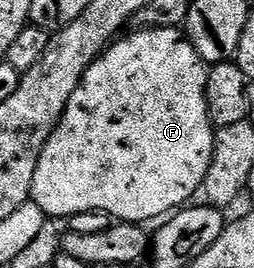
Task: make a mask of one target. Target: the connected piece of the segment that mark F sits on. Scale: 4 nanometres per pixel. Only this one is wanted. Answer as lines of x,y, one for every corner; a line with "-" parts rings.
142,28
133,33
133,36
125,35
123,38
117,39
88,67
84,81
78,86
78,90
74,90
74,94
62,114
60,125
52,131
52,136
46,142
42,154
38,158
38,170
34,170
30,200
44,212
45,217
69,218
83,212
103,212
116,222
143,225
144,220
157,219
156,221
159,221
185,207
191,201
188,199
195,192
197,195
204,187
204,179
210,170
214,142
216,141
214,125
208,116
208,99
206,98
209,69
180,28

